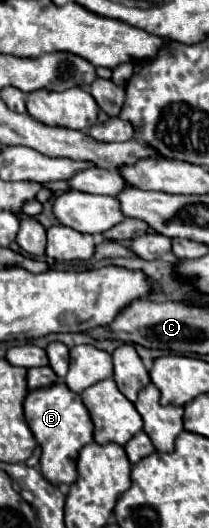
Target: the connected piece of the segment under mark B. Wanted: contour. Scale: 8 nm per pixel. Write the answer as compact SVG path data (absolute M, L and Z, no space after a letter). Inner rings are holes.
M53 384L49 388L31 390L25 398L25 420L39 442L41 454L41 474L53 484L73 484L77 478L75 458L79 450L93 440L93 422L89 410L81 402L81 396L67 390L65 384Z

